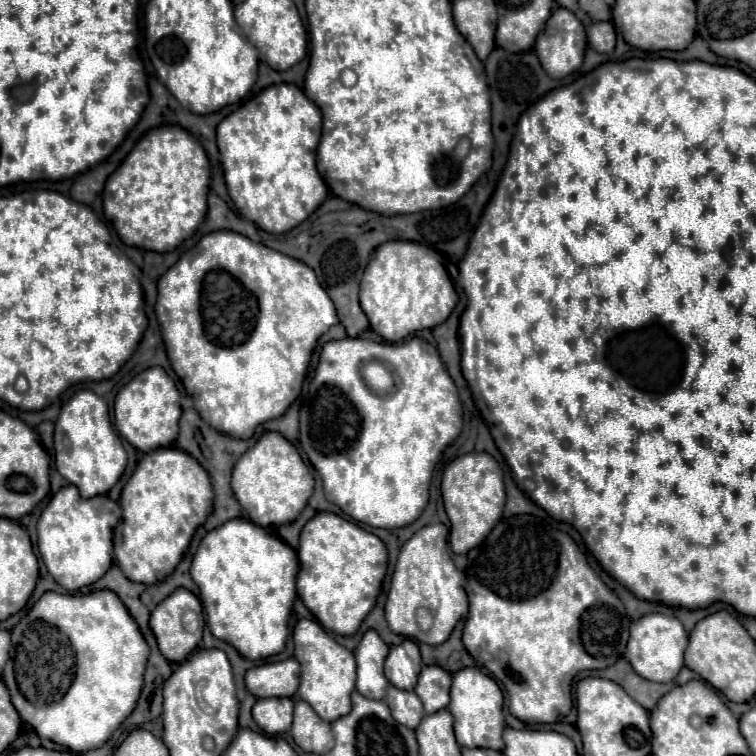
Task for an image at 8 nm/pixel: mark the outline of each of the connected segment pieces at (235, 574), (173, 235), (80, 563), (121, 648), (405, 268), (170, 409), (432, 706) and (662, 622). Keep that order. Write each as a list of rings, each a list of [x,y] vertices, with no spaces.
[[[232,519],[210,531],[192,559],[192,579],[200,587],[200,601],[208,615],[208,627],[214,637],[230,643],[246,659],[258,661],[280,653],[286,647],[288,617],[296,599],[298,557],[296,551],[278,535],[268,533],[264,527],[246,519]]]
[[[178,125],[147,131],[126,161],[108,177],[102,199],[104,217],[132,247],[166,253],[186,241],[207,213],[210,163],[192,133]]]
[[[74,485],[62,487],[38,521],[38,551],[58,585],[78,591],[96,583],[112,567],[112,539],[120,523],[120,505],[106,495],[82,499]]]
[[[48,591],[12,629],[12,645],[16,649],[14,671],[18,687],[36,707],[18,709],[18,713],[42,739],[50,739],[74,753],[86,753],[102,747],[134,711],[144,683],[150,647],[116,593],[94,591],[88,595],[62,595]]]
[[[386,241],[380,245],[360,281],[360,307],[370,327],[386,341],[402,341],[406,335],[432,329],[448,319],[458,301],[441,253],[412,241]]]
[[[150,367],[136,375],[124,389],[120,389],[114,403],[114,419],[118,433],[140,451],[170,447],[178,437],[180,413],[180,393],[174,381],[160,367]]]
[[[438,665],[424,667],[418,675],[416,695],[420,697],[426,713],[436,713],[444,707],[448,707],[448,689],[450,689],[452,677],[448,671],[444,671]]]
[[[650,613],[632,623],[626,657],[632,663],[634,671],[648,681],[670,683],[680,669],[684,667],[684,649],[688,645],[688,633],[676,617],[662,613]]]

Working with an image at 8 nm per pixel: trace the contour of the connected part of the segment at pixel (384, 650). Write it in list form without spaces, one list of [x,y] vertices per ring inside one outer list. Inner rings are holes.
[[[366,631],[356,653],[356,691],[368,699],[384,699],[388,689],[388,679],[384,675],[384,659],[388,655],[388,645],[378,637],[376,631]]]

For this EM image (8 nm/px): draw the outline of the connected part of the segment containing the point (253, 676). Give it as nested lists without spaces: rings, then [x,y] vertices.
[[[286,659],[278,663],[264,663],[252,667],[246,673],[246,689],[262,697],[292,697],[300,685],[300,663],[296,659]]]

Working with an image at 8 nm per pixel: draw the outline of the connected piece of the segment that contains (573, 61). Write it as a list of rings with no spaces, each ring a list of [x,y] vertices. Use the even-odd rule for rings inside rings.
[[[564,7],[554,9],[544,33],[536,39],[534,51],[540,57],[544,71],[554,79],[578,71],[586,51],[584,25],[572,11]]]

